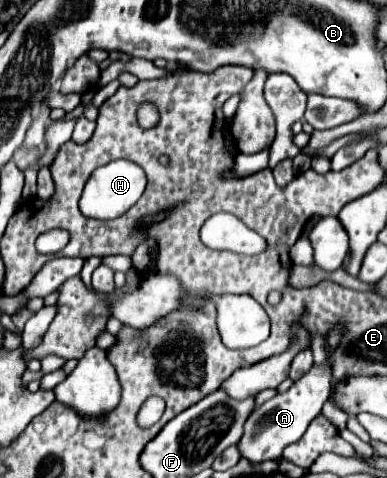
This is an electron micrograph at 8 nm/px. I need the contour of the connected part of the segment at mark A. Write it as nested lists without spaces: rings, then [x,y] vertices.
[[[327,360],[323,366],[313,366],[303,378],[293,382],[293,386],[287,392],[273,396],[247,418],[245,434],[239,440],[241,456],[251,462],[279,458],[285,446],[297,442],[305,434],[309,422],[315,416],[319,416],[329,396],[331,396],[331,362]]]

